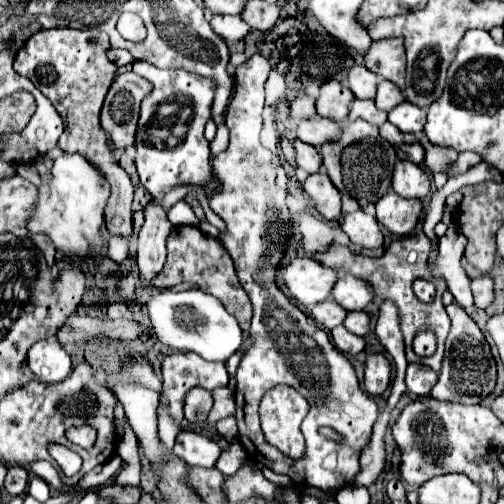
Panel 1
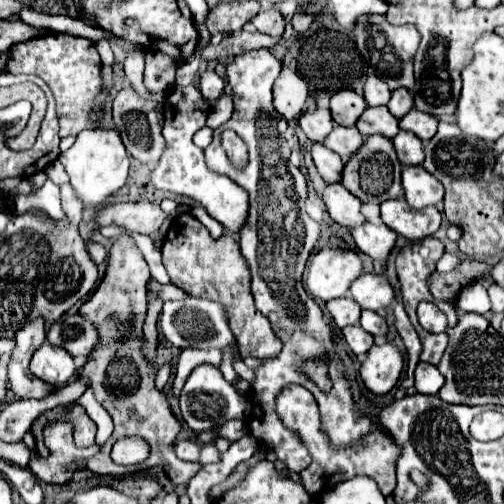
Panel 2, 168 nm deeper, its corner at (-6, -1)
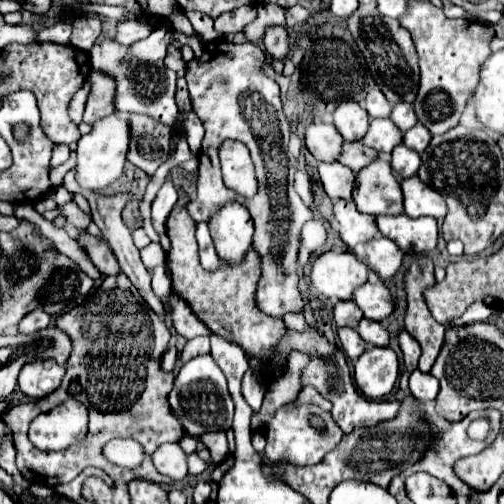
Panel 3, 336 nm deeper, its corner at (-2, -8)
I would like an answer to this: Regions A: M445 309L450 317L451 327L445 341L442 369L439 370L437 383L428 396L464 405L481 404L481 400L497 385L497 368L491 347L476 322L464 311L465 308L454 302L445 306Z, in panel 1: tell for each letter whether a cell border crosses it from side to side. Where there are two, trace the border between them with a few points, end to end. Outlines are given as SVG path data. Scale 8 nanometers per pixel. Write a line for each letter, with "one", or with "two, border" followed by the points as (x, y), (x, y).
A: one

